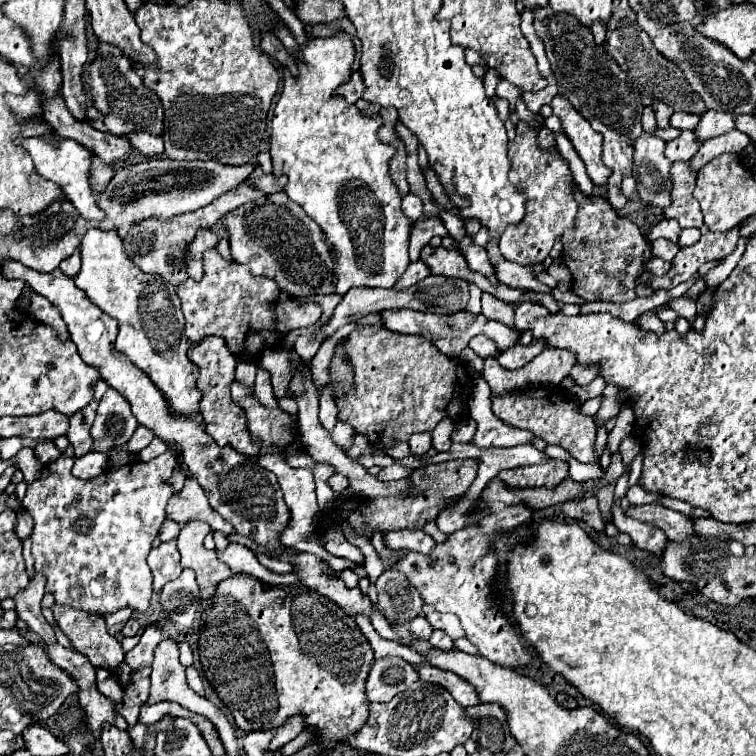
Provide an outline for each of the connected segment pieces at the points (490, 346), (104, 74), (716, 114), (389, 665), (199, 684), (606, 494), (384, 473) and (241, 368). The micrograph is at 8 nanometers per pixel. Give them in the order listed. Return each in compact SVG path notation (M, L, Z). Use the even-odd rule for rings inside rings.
M477 335L475 339L471 339L469 347L471 347L481 359L487 359L487 357L499 357L499 355L501 355L499 347L495 347L495 341L493 341L493 339L487 339L485 335Z
M99 43L99 57L93 61L89 71L89 95L93 105L105 115L105 125L113 135L125 135L131 131L149 131L157 135L163 131L161 99L143 85L143 77L113 45Z
M707 111L697 127L693 129L695 131L695 139L699 139L701 143L711 139L711 137L717 137L717 135L723 135L727 131L733 131L735 129L735 115L731 113L721 113L721 111Z
M401 657L375 659L367 679L367 697L371 703L391 701L395 695L405 691L417 679L419 679L417 667Z
M187 667L187 683L197 695L205 697L204 678L195 667Z
M609 483L609 485L601 487L599 493L597 493L599 509L601 509L601 515L603 515L603 521L605 521L605 523L611 521L611 503L613 503L614 489L615 483Z
M391 465L391 467L385 467L379 471L377 479L383 479L383 481L395 481L395 479L405 479L411 475L411 469L407 465Z
M247 359L237 361L237 379L243 379L243 383L247 383L247 387L255 387L255 375L257 375L255 361L247 361Z

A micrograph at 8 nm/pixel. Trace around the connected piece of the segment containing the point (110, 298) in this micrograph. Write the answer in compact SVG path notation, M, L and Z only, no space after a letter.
M89 229L81 243L81 259L83 265L75 283L97 307L119 321L117 351L125 353L143 373L147 373L173 413L197 417L201 395L195 389L195 381L199 371L187 357L191 345L187 335L183 335L185 319L175 287L159 275L141 273L141 269L125 257L123 241L115 231Z

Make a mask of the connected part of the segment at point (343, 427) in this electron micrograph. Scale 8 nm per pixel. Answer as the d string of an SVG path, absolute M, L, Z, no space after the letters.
M337 423L333 433L331 433L335 445L339 445L343 451L347 451L353 443L353 437L355 437L355 431L351 431L351 427L347 423Z

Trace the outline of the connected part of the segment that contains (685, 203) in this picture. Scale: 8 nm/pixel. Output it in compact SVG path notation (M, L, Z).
M673 163L671 167L671 205L663 209L667 219L677 219L681 227L701 227L703 213L697 199L693 197L697 173L691 169L691 163Z

